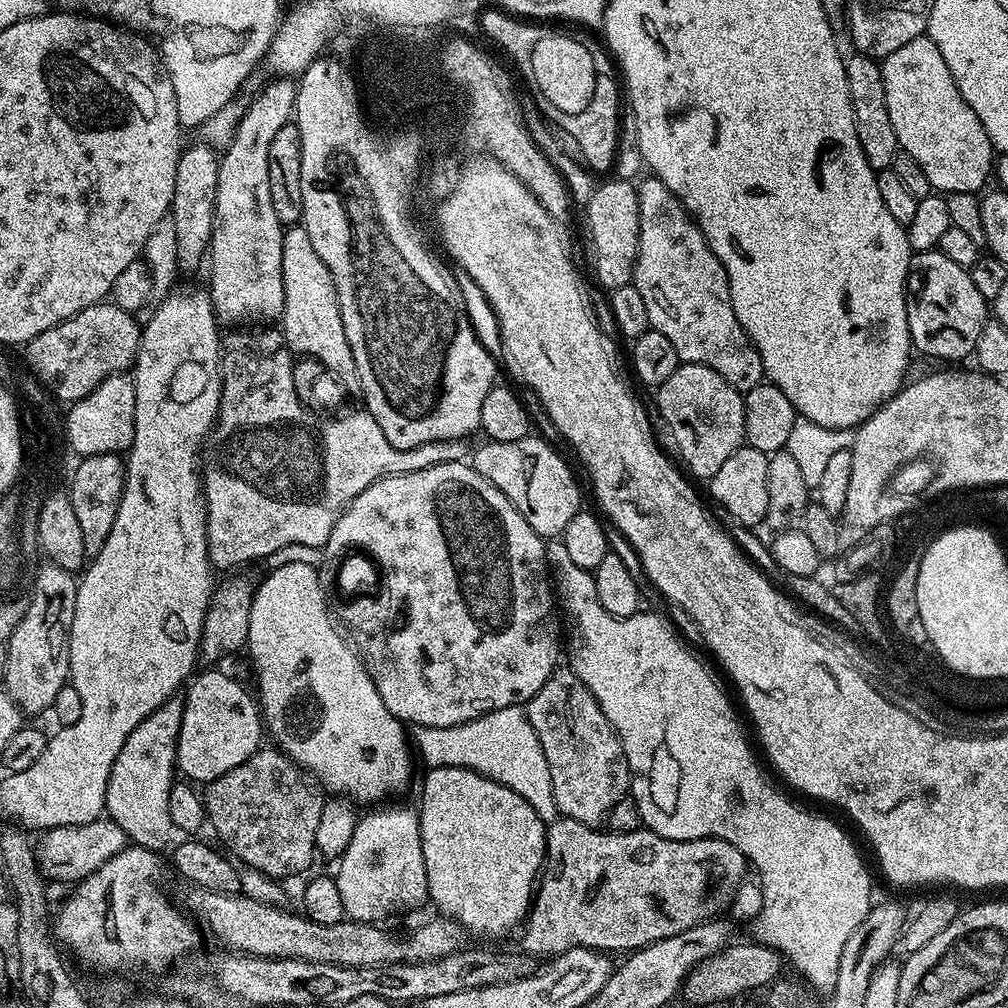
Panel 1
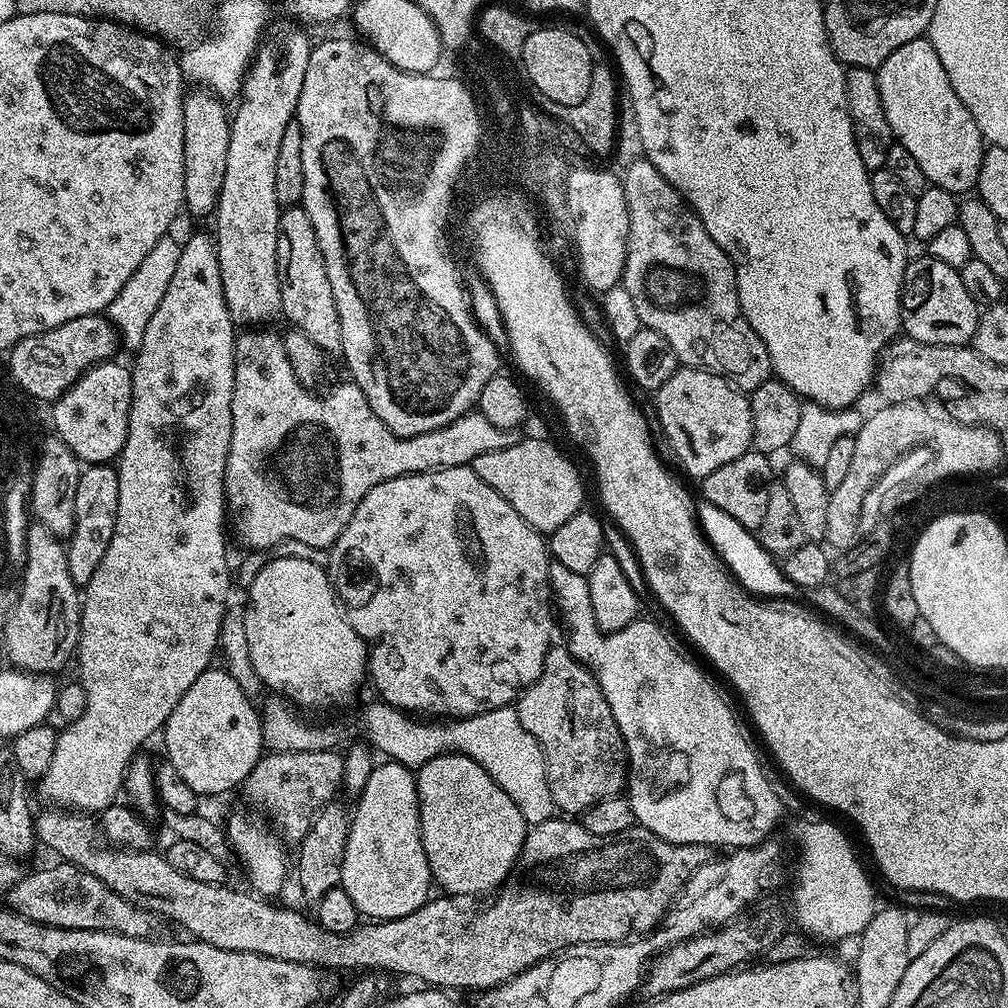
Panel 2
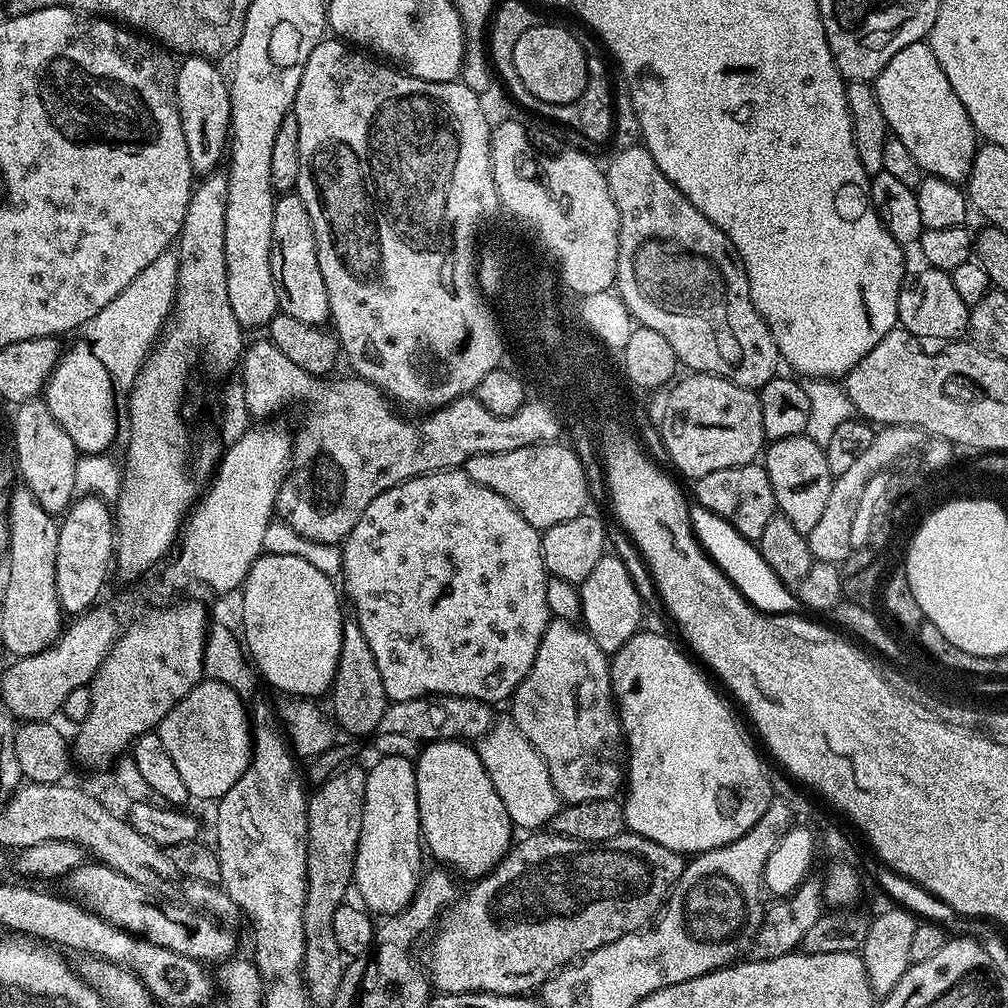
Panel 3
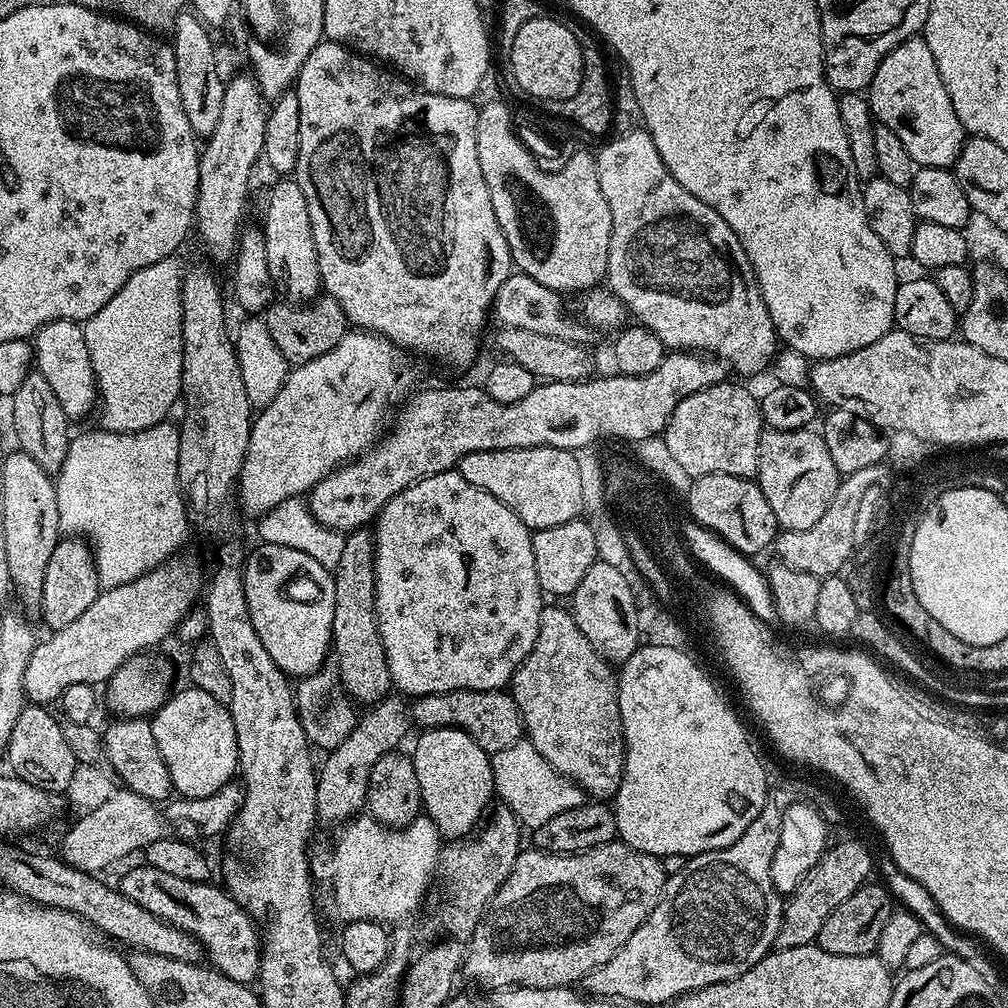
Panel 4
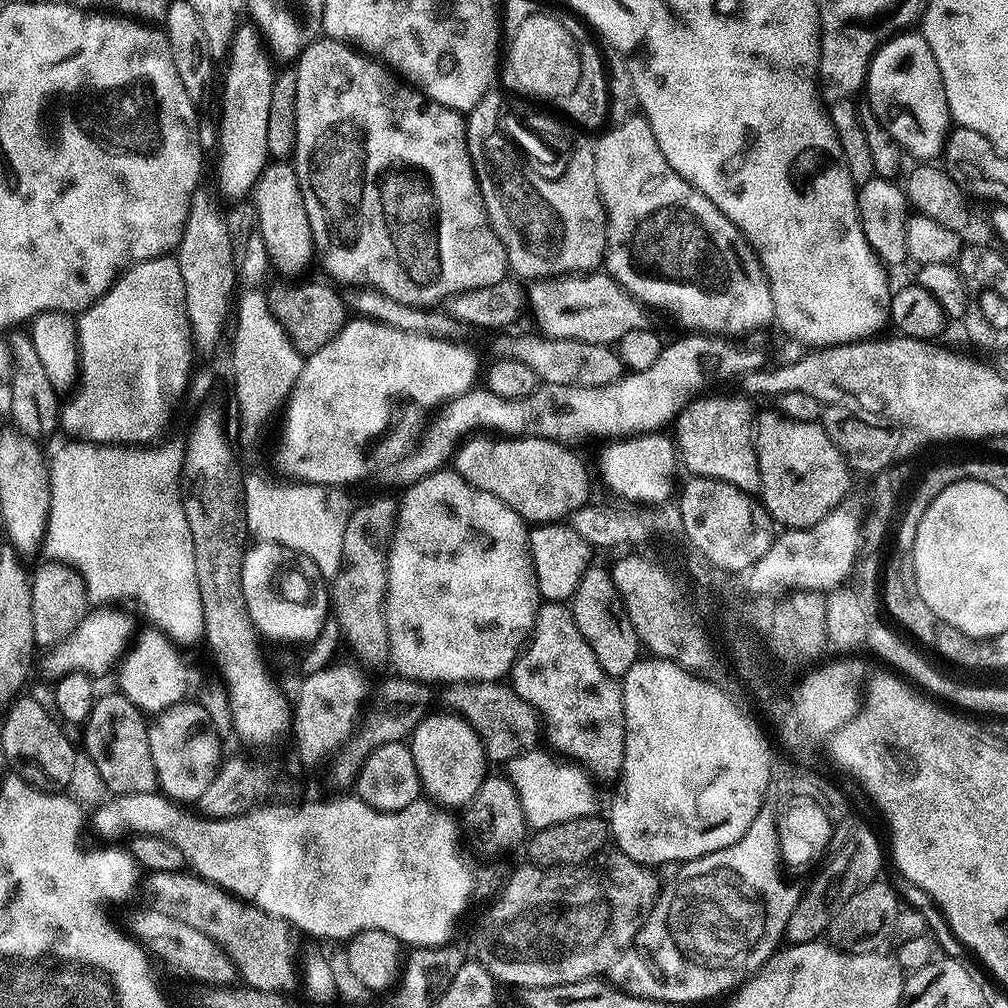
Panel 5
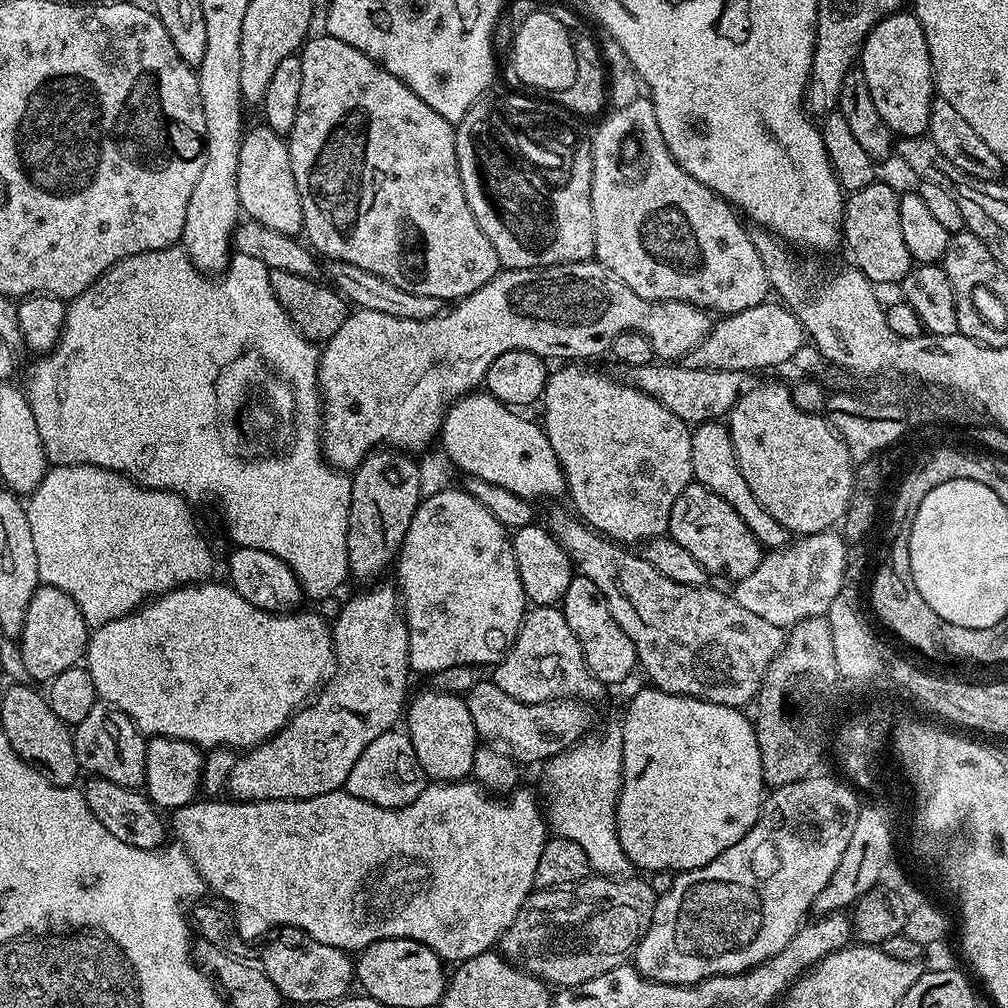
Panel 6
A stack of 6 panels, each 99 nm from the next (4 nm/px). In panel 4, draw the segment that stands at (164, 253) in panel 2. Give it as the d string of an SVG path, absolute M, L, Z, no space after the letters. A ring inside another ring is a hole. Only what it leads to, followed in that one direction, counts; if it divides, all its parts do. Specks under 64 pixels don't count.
M169 258L162 262L154 262L142 270L138 270L83 325L86 346L90 350L90 362L96 375L98 393L99 427L106 432L145 432L155 424L165 423L168 411L177 407L181 399L180 379L182 378L182 358L184 343L182 342L182 306L180 305L180 282L182 267L179 259Z

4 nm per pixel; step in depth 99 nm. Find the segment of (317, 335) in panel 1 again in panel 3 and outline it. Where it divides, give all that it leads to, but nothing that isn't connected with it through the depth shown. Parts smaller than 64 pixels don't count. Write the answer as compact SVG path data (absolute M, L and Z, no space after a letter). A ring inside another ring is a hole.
M298 194L277 195L272 235L272 272L276 275L276 286L280 293L280 312L307 324L324 326L329 323L332 315L330 298L318 266L314 226L310 222L310 210L306 210L306 202L302 202Z

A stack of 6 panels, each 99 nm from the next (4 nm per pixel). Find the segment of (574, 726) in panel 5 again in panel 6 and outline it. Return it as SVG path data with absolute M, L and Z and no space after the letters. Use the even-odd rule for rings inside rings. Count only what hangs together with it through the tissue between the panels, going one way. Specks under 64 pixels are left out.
M536 606L525 611L512 649L495 665L493 672L496 673L491 673L492 683L506 690L510 698L518 698L518 702L537 704L573 698L593 702L606 692L606 686L590 674L582 646L578 638L574 638L574 630L570 630L563 611L556 606Z

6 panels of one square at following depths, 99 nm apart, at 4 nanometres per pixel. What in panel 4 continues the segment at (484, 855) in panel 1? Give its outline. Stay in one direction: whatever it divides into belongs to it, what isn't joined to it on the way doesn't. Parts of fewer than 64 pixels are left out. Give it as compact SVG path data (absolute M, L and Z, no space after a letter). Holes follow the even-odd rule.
M430 728L421 731L419 735L416 749L411 749L410 755L414 774L418 774L423 811L434 822L441 837L471 837L477 831L476 823L483 816L485 819L493 803L491 800L494 800L489 753L484 752L480 743L470 738L470 734L457 728Z

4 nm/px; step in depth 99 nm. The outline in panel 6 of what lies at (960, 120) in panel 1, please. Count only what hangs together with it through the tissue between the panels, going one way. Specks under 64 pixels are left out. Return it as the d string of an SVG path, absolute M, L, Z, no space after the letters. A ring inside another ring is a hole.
M901 10L890 16L883 16L870 30L864 48L860 52L858 66L864 72L864 85L870 90L870 98L874 98L874 106L878 106L878 114L882 114L882 122L890 126L897 137L923 136L927 133L930 122L930 106L934 99L934 81L932 63L926 46L926 34L922 34L922 26L911 11Z

